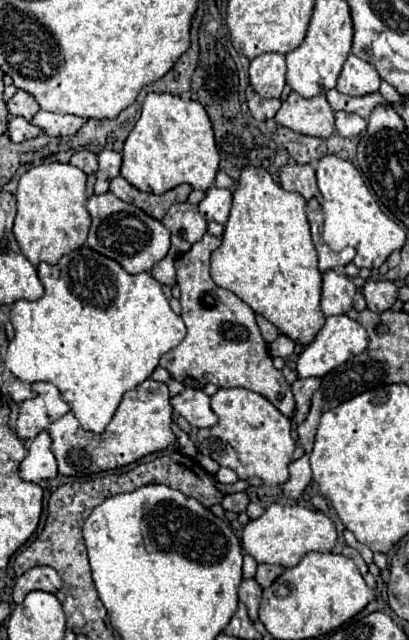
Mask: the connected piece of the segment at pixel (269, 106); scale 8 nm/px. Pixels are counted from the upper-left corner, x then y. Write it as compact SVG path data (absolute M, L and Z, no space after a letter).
M247 86L247 106L249 106L249 112L255 120L269 120L277 114L277 110L281 106L281 100L279 98L265 100L251 86Z

